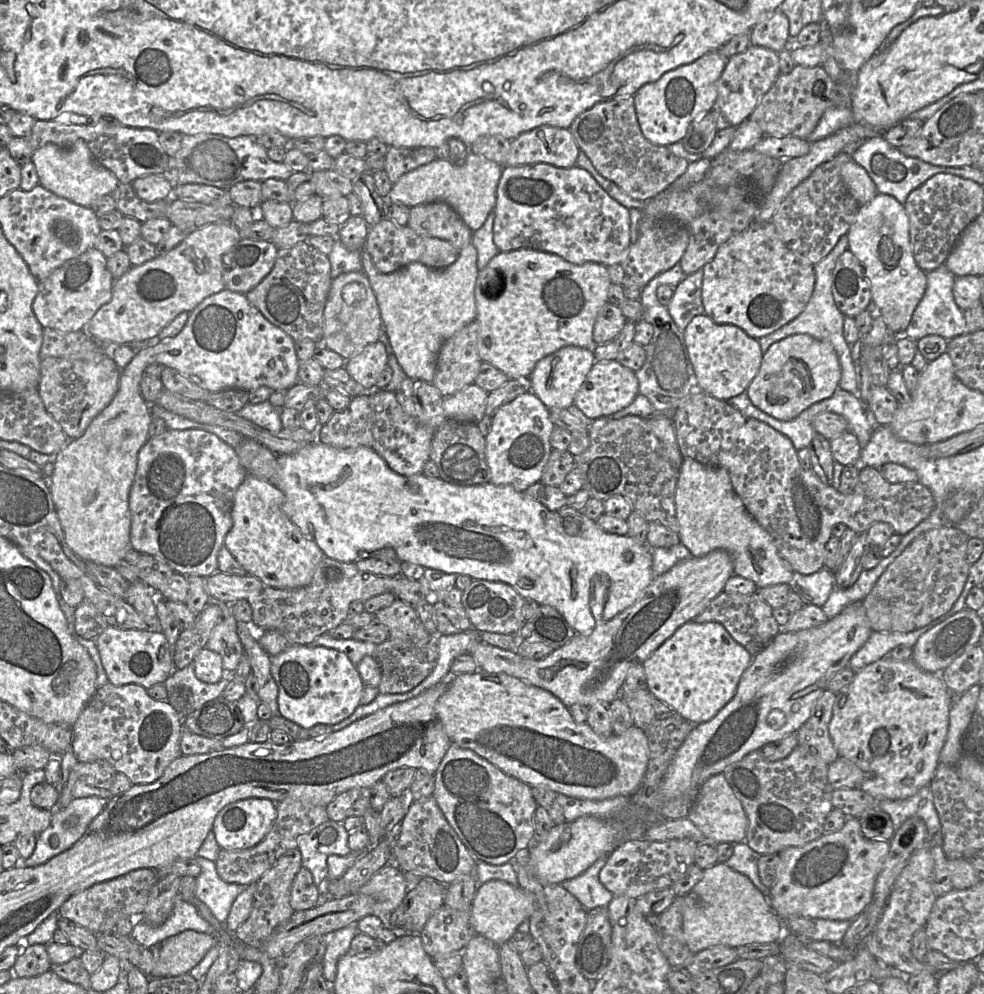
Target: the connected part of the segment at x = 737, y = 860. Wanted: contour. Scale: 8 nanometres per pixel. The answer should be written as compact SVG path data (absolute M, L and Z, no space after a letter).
M742 841L733 844L733 854L725 864L747 876L769 901L770 890L761 882L758 874L757 862L759 857L759 853L752 850L745 841Z

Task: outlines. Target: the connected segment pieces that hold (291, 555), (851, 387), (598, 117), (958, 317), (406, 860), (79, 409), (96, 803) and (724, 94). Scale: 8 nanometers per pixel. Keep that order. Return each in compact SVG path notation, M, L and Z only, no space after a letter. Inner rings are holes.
M248 474L238 487L232 506L232 527L224 545L247 575L278 589L296 589L308 585L325 557L317 544L302 535L284 513L285 496L275 485Z
M846 234L840 237L835 247L830 251L830 253L825 258L823 258L820 262L814 265L814 272L815 272L814 290L804 310L791 322L784 325L777 331L758 339L758 341L763 354L774 343L795 334L807 334L815 339L829 342L833 346L841 366L841 378L839 382L839 389L852 394L857 394L858 379L856 375L856 366L851 356L851 346L845 341L843 335L843 323L845 316L836 307L831 289L832 271L835 267L838 257L844 251L846 251L847 248L848 248L848 237Z
M633 96L593 105L579 114L568 129L597 172L634 199L647 201L657 196L671 187L689 166L689 161L673 155L667 146L655 145L643 136Z
M942 264L940 267L926 272L927 286L918 306L915 308L911 321L901 336L906 336L918 342L927 335L939 335L951 340L968 333L964 312L956 304L953 295L953 285L956 276Z
M431 795L417 801L409 799L408 811L393 846L393 862L404 874L431 877L448 885L460 877L474 873L476 860L447 822Z
M107 350L101 361L48 357L41 361L38 392L46 410L60 424L67 437L77 439L110 404L118 390L120 375L121 369Z
M98 796L73 798L66 807L55 809L50 825L37 835L32 855L21 863L25 867L36 867L71 848L103 811L108 800Z
M750 45L744 52L730 57L717 81L715 109L728 121L730 126L738 127L750 114L771 88L780 74L778 53L762 46Z

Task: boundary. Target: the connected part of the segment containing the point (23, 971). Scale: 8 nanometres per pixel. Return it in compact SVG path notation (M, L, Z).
M22 945L12 972L19 978L36 977L51 970L51 967L46 945Z

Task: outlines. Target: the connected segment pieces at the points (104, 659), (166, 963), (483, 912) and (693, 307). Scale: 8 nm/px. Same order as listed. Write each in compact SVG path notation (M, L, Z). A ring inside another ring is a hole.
M108 626L95 639L101 663L113 685L139 684L145 689L164 683L174 671L173 649L159 629L135 630Z
M192 930L167 938L157 947L151 949L155 961L152 977L175 977L189 973L216 943L218 941L213 935Z
M490 880L478 886L471 908L471 925L474 933L501 945L510 940L524 920L529 920L534 910L533 897L522 888L502 880Z
M703 269L686 276L675 288L667 310L678 329L684 332L690 321L704 314L702 304Z

